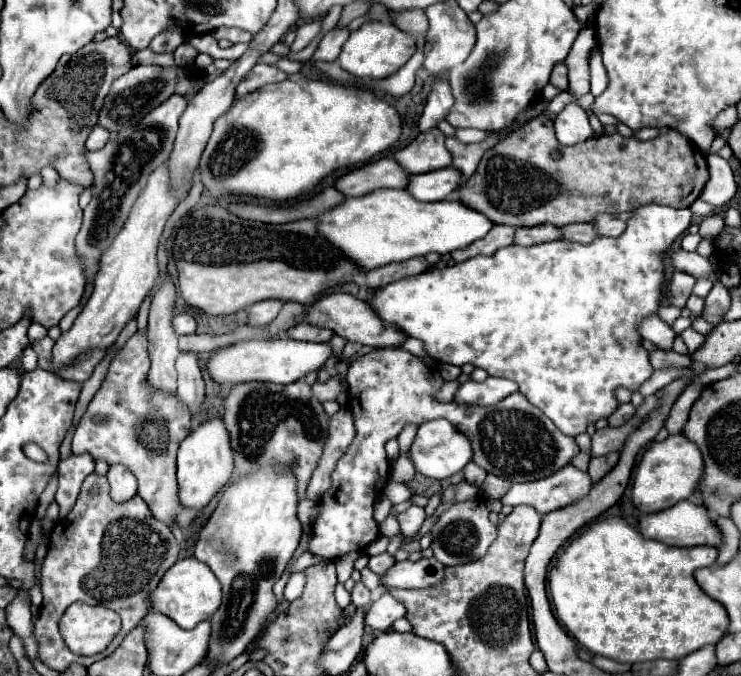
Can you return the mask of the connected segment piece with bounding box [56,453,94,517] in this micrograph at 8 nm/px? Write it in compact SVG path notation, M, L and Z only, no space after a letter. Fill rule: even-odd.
M72 455L58 465L58 491L56 491L56 503L60 505L60 517L66 517L68 511L74 507L76 497L80 493L80 487L84 479L94 471L94 459L84 455Z

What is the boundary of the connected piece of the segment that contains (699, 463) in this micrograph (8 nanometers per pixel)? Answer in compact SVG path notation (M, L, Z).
M668 435L662 443L652 443L634 473L632 483L632 503L644 513L658 513L668 509L670 505L676 505L678 501L690 499L698 491L698 483L704 477L704 461L700 455L700 449L688 441L684 435Z

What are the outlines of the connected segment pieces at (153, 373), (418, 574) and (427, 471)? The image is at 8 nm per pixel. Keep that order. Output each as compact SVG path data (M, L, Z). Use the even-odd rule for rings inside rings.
M162 273L158 281L158 289L154 293L152 305L150 305L150 317L148 317L148 349L150 349L150 383L158 391L174 391L176 389L176 367L174 361L178 357L178 335L174 333L172 327L172 317L174 317L174 303L176 303L176 287L170 277L170 273Z
M432 557L432 559L420 559L416 563L412 561L394 563L392 569L388 569L380 577L380 585L384 589L424 589L440 583L442 577L444 577L444 565Z
M436 419L436 421L428 421L428 423L420 425L418 435L410 449L410 457L412 457L418 473L432 477L432 479L446 479L446 477L462 471L464 465L468 461L472 461L472 445L464 433L460 433L454 425L450 425L450 421Z

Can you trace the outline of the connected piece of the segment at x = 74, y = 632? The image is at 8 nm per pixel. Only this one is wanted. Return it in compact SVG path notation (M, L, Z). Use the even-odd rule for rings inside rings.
M72 603L60 619L60 633L66 645L78 655L104 651L120 631L118 613L88 603Z

